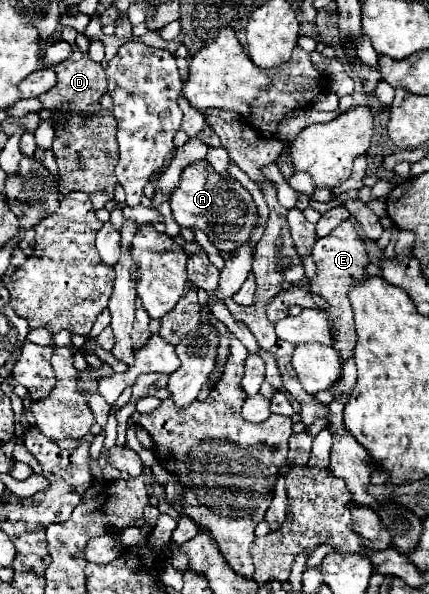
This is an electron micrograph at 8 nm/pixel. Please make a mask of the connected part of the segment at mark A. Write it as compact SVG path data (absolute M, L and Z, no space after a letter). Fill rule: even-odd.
M195 161L189 167L185 167L185 171L181 173L177 189L173 189L173 193L171 193L169 203L173 209L173 217L181 227L191 227L191 229L199 227L199 229L207 231L209 239L221 251L233 251L233 249L237 249L237 245L245 243L245 237L249 235L249 229L253 227L253 213L257 211L257 205L253 203L253 197L249 195L249 191L243 187L237 187L237 181L235 181L235 189L227 191L223 177L217 173L211 173L209 161Z

